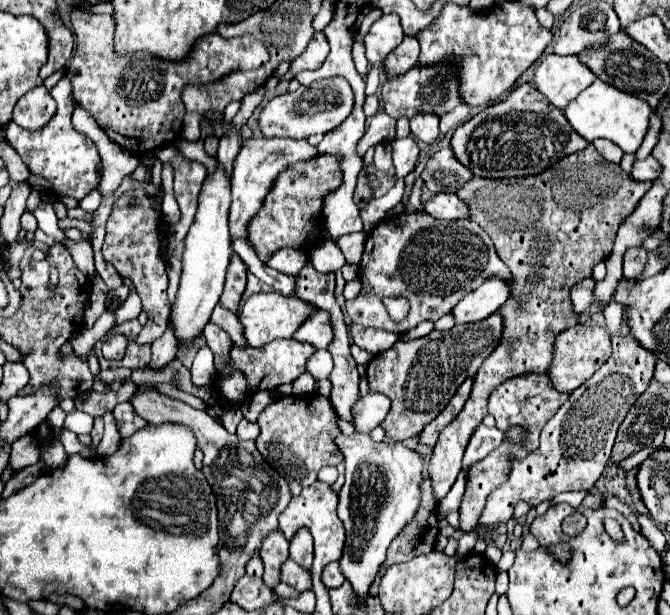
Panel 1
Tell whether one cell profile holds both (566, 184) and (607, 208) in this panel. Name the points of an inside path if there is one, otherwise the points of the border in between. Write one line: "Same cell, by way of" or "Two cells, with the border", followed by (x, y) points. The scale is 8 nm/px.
Same cell, by way of (587, 193)

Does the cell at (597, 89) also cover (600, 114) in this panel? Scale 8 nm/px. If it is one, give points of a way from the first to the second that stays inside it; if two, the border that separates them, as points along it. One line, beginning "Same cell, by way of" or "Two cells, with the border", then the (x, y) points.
Same cell, by way of (601, 102)

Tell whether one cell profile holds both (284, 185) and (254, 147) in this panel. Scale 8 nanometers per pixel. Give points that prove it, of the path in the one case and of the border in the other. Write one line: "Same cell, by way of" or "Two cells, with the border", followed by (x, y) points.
Two cells, with the border (248, 240), (249, 224), (263, 207), (263, 202), (271, 191), (273, 182), (289, 166), (293, 166), (297, 162), (311, 161), (320, 155)

